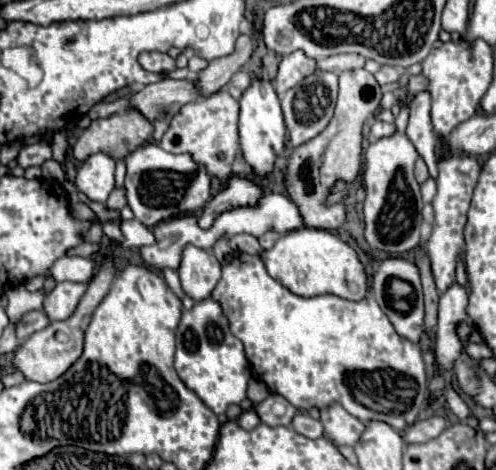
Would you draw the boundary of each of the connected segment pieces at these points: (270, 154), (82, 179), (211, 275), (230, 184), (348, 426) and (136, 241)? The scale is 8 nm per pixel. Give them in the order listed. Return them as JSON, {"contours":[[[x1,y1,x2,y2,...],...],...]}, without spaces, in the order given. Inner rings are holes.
{"contours":[[[255,78,249,88,241,96,241,112,239,112,239,144,245,160,251,164,255,174,265,176,267,172,273,170,273,162,277,156,283,152,285,146,285,122,283,122,283,112,281,104,277,98,277,92,271,84,271,80]],[[105,152,89,156,77,170,75,186,89,200,105,202,115,188,115,160]],[[187,244,181,252,181,264,177,268,181,286,193,300,205,300,221,278,221,264,209,250]],[[231,176,227,180,227,186,219,190,203,208,203,212,197,216,199,228,203,230,211,228,215,218,223,212,229,212,235,208,255,208,261,202,263,194,265,194,265,188,259,182,249,180,245,176]],[[333,402,333,404,329,404,327,408,321,410,321,422,325,426,325,436,331,438,337,446,339,444,355,446,355,442,359,440,363,428,365,428,361,420,351,416,337,402]],[[135,218,121,222,121,234,123,234,123,240,119,242,121,248,141,248,155,244,155,234]]]}

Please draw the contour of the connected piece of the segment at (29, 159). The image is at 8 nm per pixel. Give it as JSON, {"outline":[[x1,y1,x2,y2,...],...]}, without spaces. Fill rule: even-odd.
{"outline":[[37,142,31,146,23,146,19,156,17,156,17,164,21,168,29,168,29,166,41,166,45,160,51,158,51,146,45,142]]}

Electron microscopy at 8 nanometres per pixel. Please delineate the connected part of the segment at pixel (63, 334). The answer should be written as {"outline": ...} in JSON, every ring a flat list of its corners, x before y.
{"outline":[[105,258,105,262,99,266,97,274,95,274,93,280,89,282,87,292,85,292,85,296,81,298,81,302,79,302,77,310,73,312,73,316,69,316,69,318,63,320,63,322,51,322,47,328,43,328,43,330,39,330,39,332,35,332,33,336,29,336,29,338,15,350,11,364,13,364,15,370,19,370,19,372,25,376,25,380,41,382,41,384,53,382,53,380,57,380,61,374,65,374,65,372,69,370,69,366,81,356,81,352,83,352,83,334,85,334,85,330,87,330,87,326,89,326,91,314,93,314,93,310,97,308,97,304,103,300,103,296,107,294,113,276,115,276,115,264,113,264,111,258]]}

